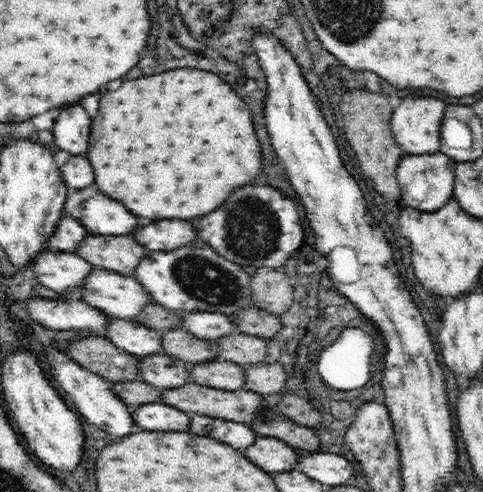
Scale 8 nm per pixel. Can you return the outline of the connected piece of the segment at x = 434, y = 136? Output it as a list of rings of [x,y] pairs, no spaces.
[[[406,96],[402,104],[394,104],[391,129],[405,154],[439,151],[444,108],[442,100],[414,96]]]

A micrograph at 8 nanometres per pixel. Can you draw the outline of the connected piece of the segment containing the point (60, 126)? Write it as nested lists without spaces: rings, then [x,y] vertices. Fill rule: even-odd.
[[[70,106],[60,110],[60,116],[54,124],[54,140],[60,150],[70,154],[88,152],[88,132],[90,132],[90,114],[82,106]]]

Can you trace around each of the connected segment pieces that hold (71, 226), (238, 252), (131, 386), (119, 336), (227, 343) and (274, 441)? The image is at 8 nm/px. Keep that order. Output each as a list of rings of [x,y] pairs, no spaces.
[[[66,213],[60,218],[60,222],[58,222],[56,230],[52,232],[52,236],[48,238],[46,246],[52,251],[76,253],[80,242],[82,242],[88,234],[86,227],[82,226],[82,223]]]
[[[244,186],[214,212],[202,216],[196,224],[198,236],[204,238],[220,256],[244,266],[278,268],[292,260],[304,242],[296,202],[272,186]]]
[[[142,378],[124,382],[112,382],[110,383],[110,389],[130,406],[132,412],[142,404],[150,404],[150,402],[160,402],[162,400],[160,398],[162,392],[154,385],[142,380]]]
[[[109,318],[106,337],[117,348],[137,355],[139,358],[163,352],[162,331],[144,326],[136,320]]]
[[[234,332],[217,340],[217,359],[241,366],[266,362],[268,341],[262,337]]]
[[[257,436],[246,456],[266,472],[292,472],[298,462],[294,447],[279,438]]]

